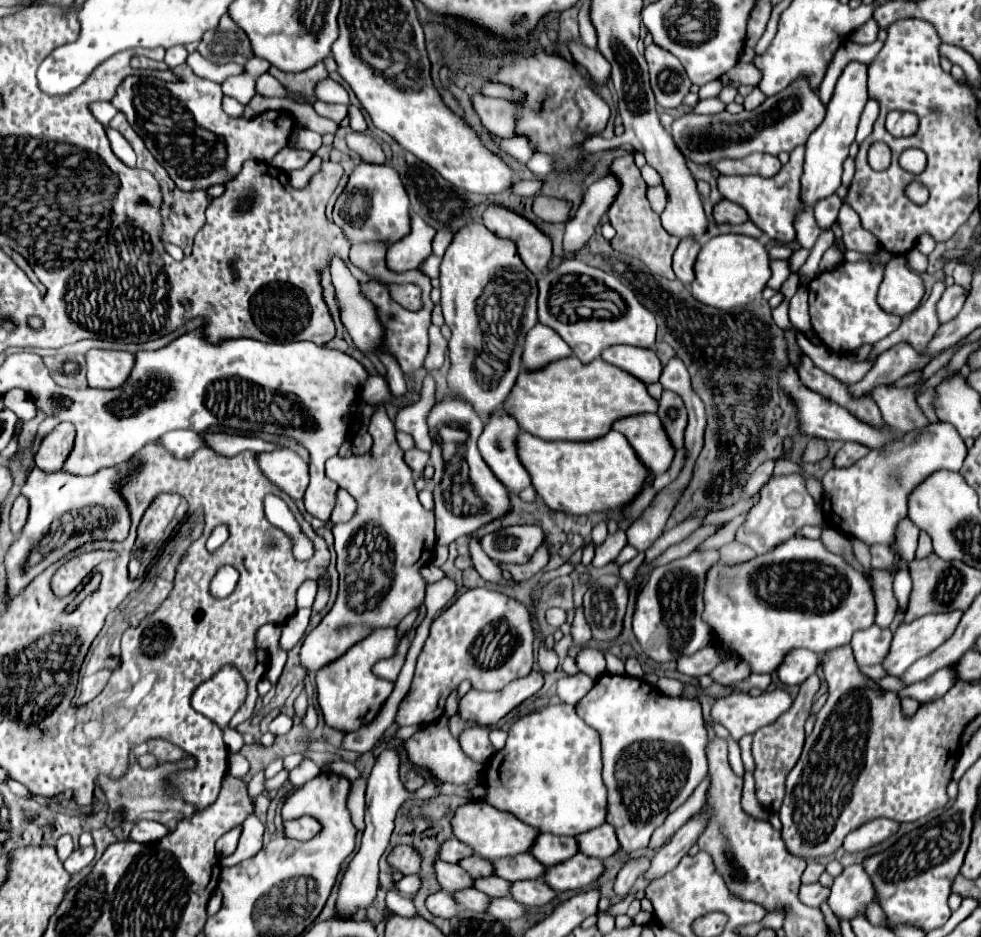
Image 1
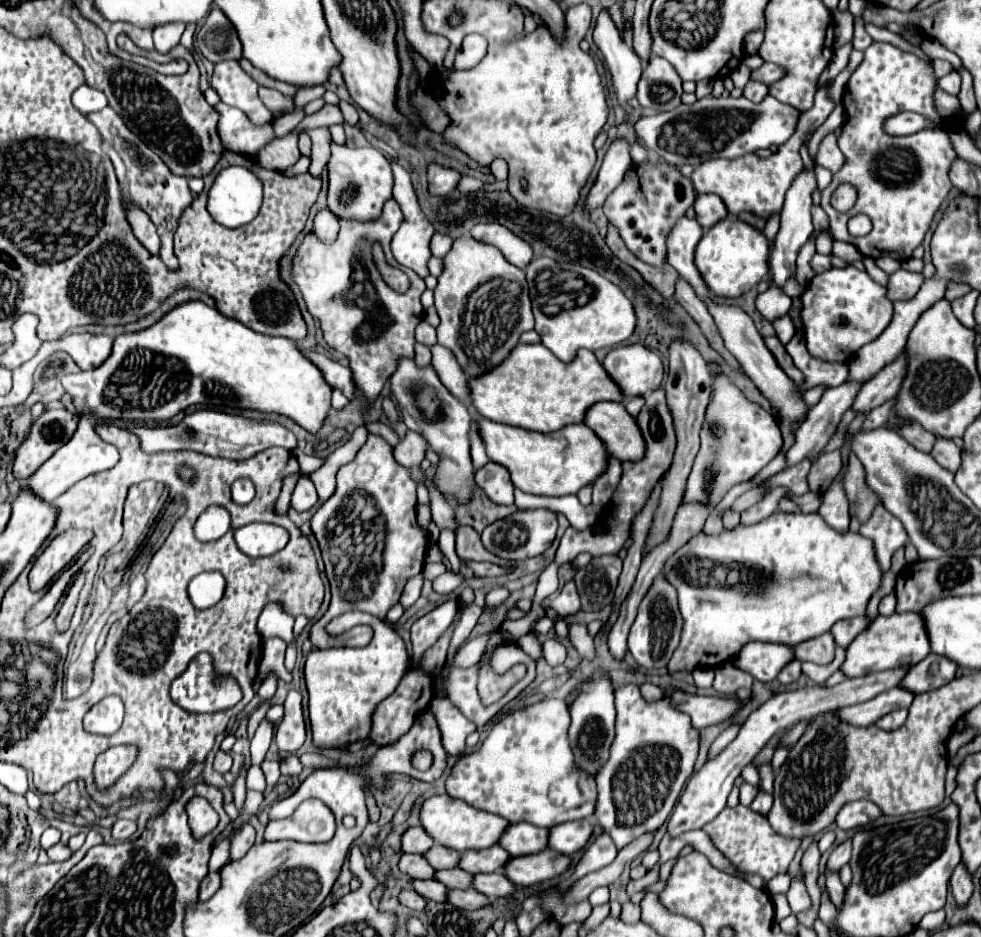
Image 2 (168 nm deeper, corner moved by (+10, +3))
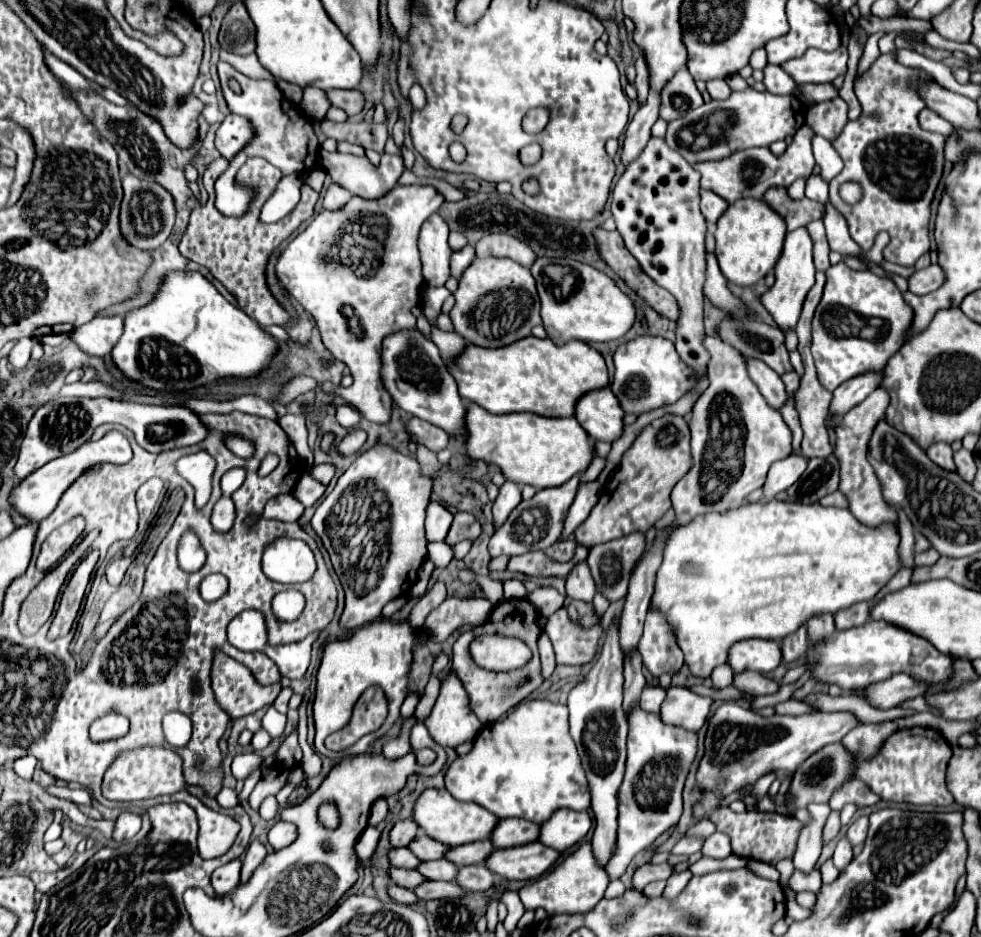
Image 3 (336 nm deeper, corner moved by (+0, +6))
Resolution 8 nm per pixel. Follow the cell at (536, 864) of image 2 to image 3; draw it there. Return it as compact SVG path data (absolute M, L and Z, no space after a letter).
M522 844L516 848L500 848L488 856L486 868L508 880L540 878L556 860L560 852L540 844Z

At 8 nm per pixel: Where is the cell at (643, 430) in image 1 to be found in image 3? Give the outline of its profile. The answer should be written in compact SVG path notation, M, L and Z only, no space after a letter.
M610 388L586 392L586 396L580 396L580 400L576 400L574 418L584 430L588 430L592 440L614 442L624 430L624 410Z

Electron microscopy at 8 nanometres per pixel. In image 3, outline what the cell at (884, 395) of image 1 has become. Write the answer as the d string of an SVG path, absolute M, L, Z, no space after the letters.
M944 442L934 444L932 448L928 448L926 454L928 454L928 458L930 458L934 464L938 464L940 468L944 468L944 470L956 470L954 460L952 460L952 448L950 448L948 444L944 444Z

